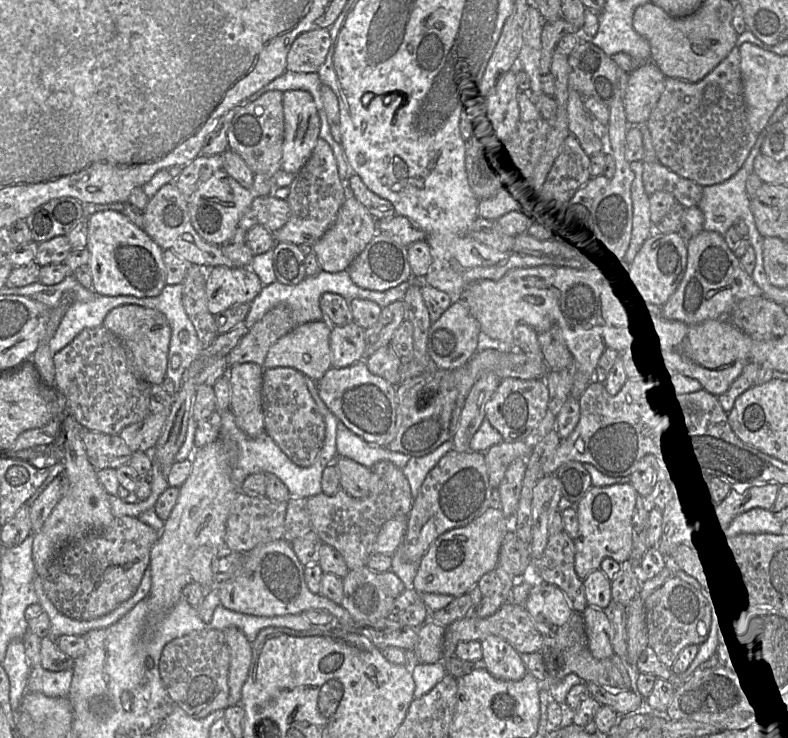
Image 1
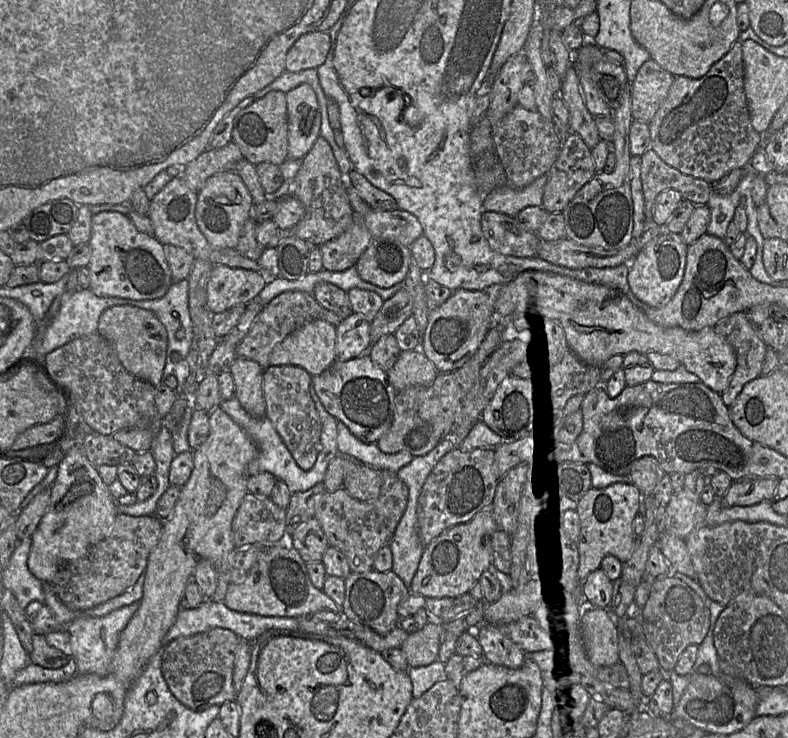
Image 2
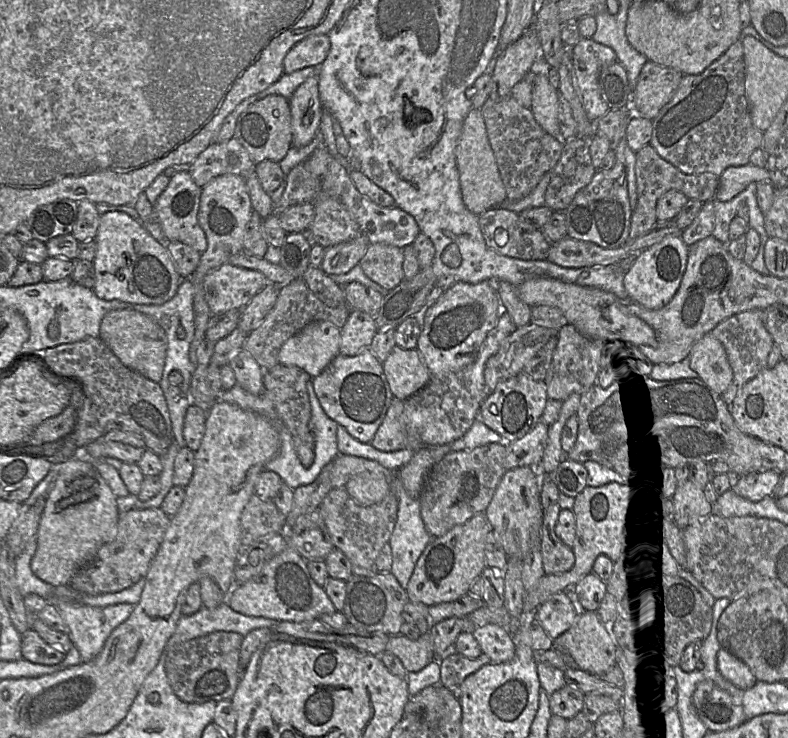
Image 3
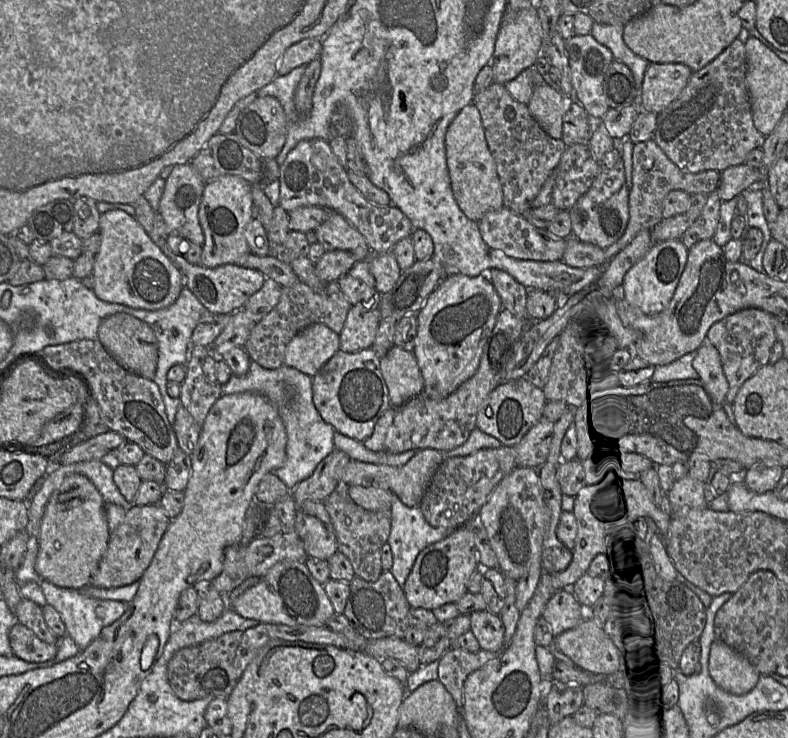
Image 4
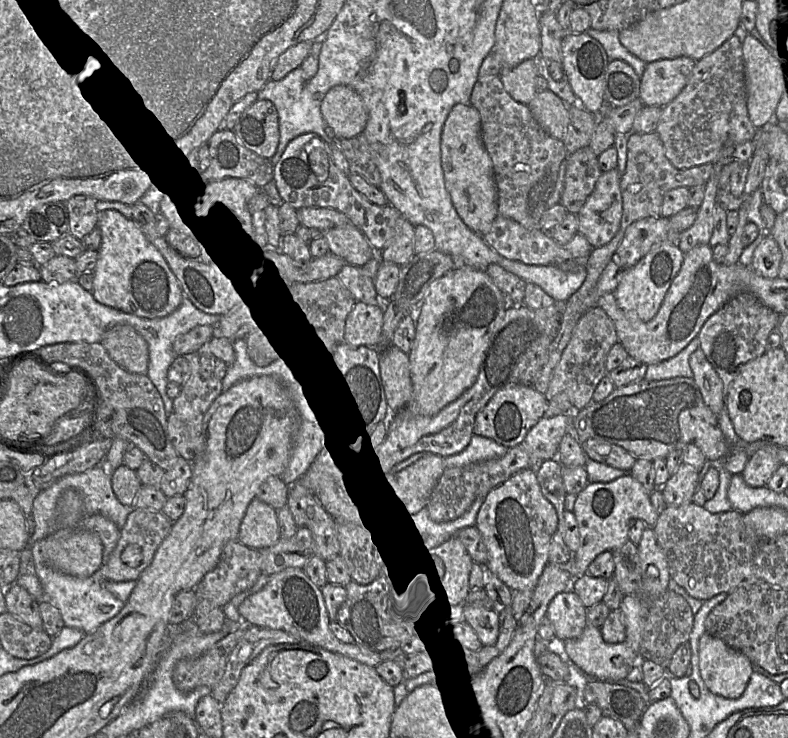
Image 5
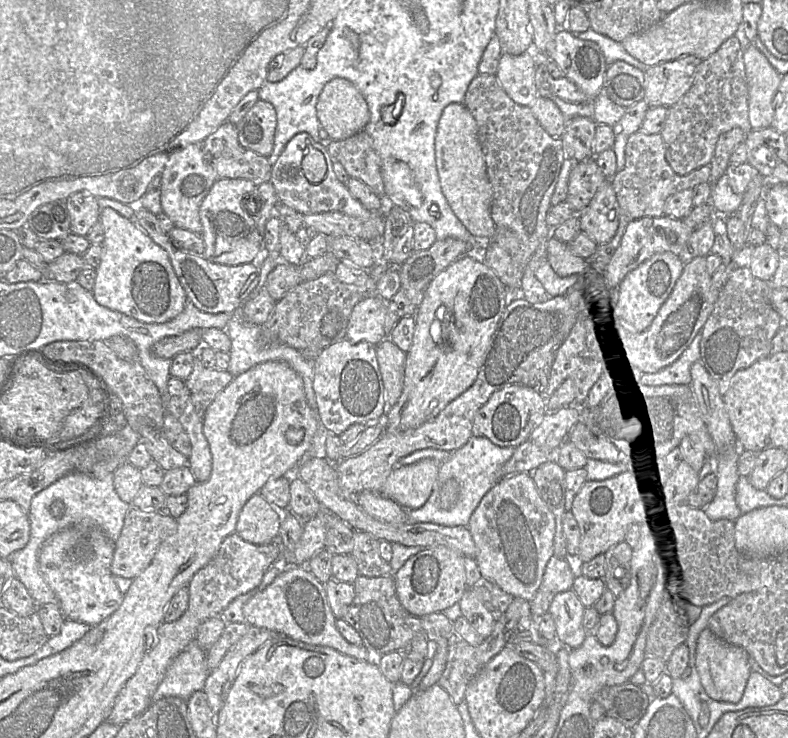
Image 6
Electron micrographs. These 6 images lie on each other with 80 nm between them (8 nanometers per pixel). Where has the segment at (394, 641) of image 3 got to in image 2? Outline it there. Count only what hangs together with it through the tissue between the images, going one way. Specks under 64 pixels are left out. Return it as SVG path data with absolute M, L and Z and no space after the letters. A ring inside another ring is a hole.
M431 619L420 631L409 634L400 646L409 667L427 666L438 660L442 623Z

